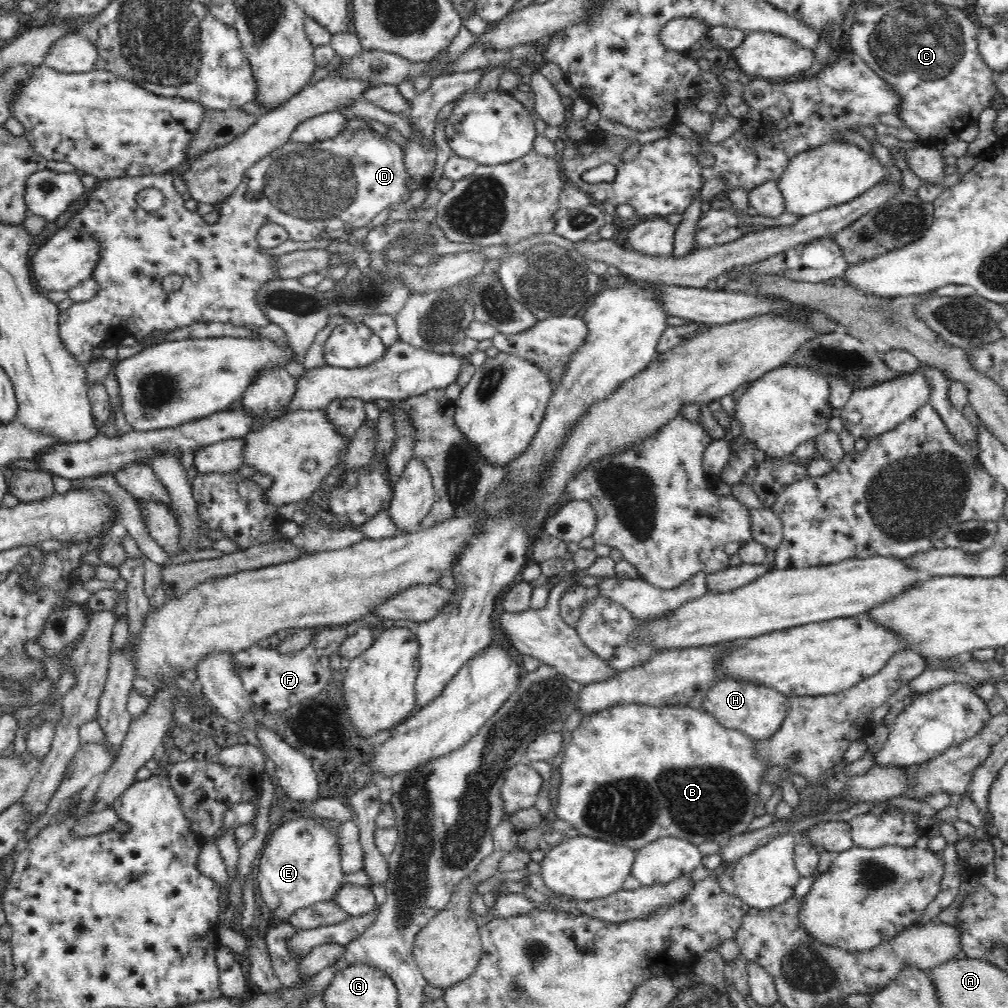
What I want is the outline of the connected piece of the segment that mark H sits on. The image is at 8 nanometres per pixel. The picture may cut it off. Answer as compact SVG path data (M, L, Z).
M732 677L718 678L705 693L702 706L707 714L726 729L741 731L752 739L774 736L790 709L789 697L785 694L763 684Z

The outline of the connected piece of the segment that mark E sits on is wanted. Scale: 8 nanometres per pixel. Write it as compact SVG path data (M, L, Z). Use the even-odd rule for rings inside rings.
M296 818L280 825L265 843L258 866L261 896L270 912L286 922L294 912L334 899L345 883L342 858L335 828L312 818Z

